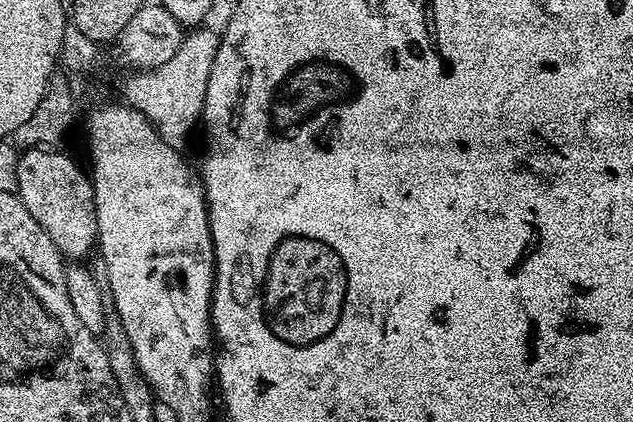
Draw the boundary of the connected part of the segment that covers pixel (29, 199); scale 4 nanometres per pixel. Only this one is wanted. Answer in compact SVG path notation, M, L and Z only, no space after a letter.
M26 149L20 155L17 170L16 195L45 229L55 248L69 260L85 260L97 246L97 217L93 180L77 167L77 162L56 149Z

